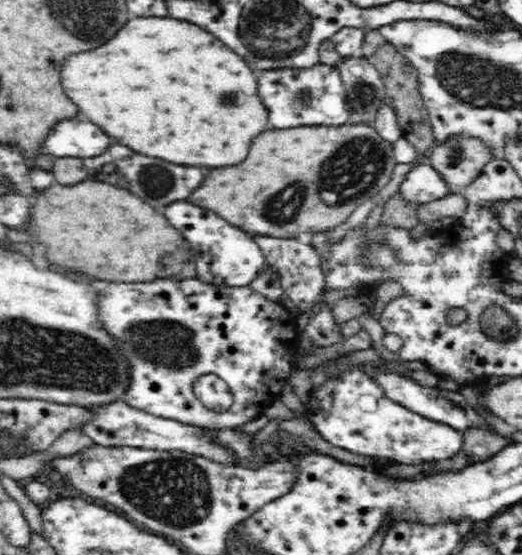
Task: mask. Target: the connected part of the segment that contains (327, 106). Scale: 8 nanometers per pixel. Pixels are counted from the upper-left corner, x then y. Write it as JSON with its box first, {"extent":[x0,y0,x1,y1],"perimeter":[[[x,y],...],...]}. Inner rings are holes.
{"extent":[257,64,351,129],"perimeter":[[[317,64],[313,68],[263,70],[257,79],[257,91],[265,105],[269,125],[275,129],[291,129],[303,125],[345,125],[351,108],[345,101],[346,90],[336,65]]]}

